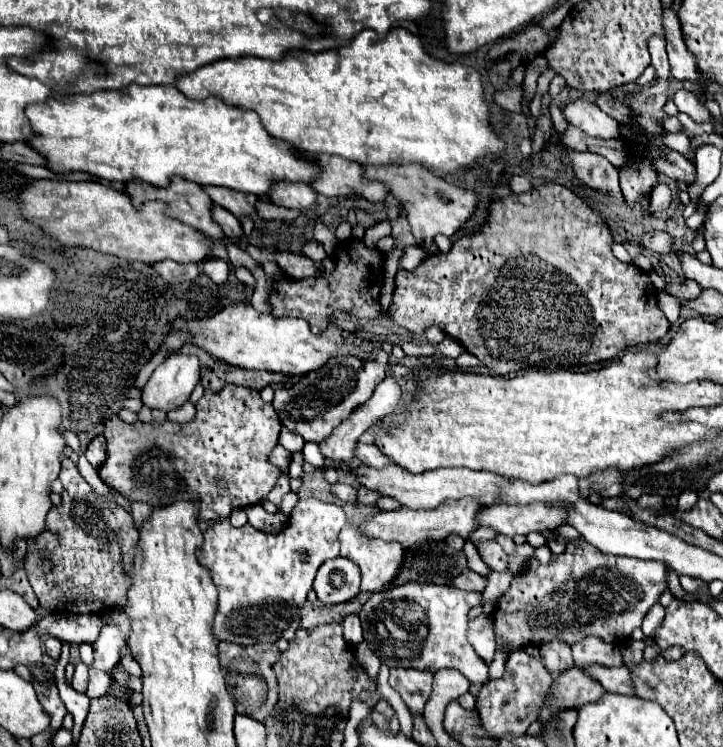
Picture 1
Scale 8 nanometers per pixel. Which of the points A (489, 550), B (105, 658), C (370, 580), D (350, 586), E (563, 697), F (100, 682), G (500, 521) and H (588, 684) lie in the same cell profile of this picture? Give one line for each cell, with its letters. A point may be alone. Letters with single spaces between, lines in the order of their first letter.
A
B
C
D
E H
F
G

